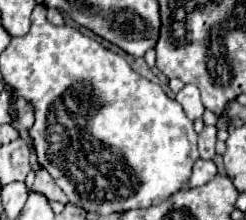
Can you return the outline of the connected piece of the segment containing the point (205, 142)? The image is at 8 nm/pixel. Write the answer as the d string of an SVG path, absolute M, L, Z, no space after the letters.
M205 126L199 134L199 154L203 160L213 160L215 156L215 140L217 140L217 128Z

